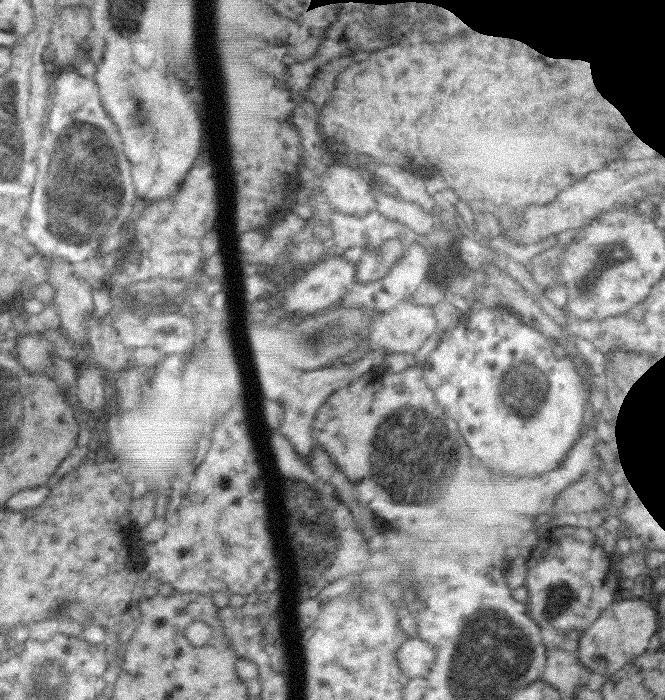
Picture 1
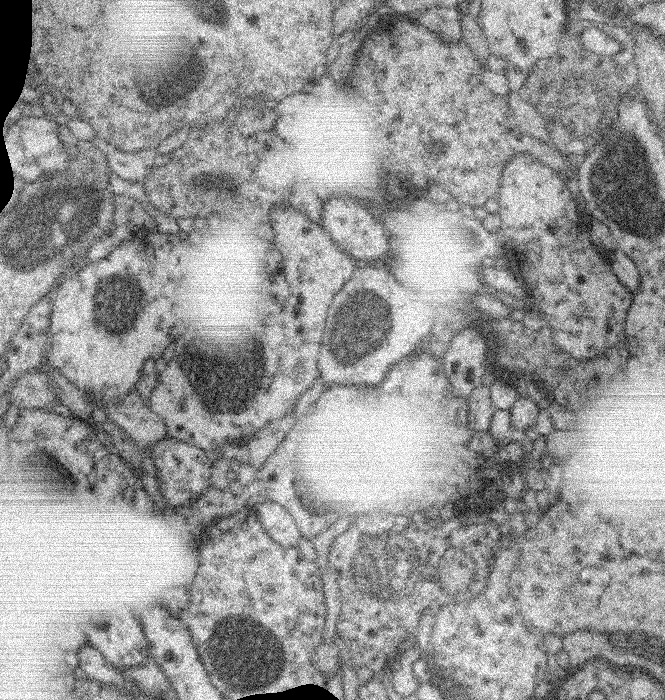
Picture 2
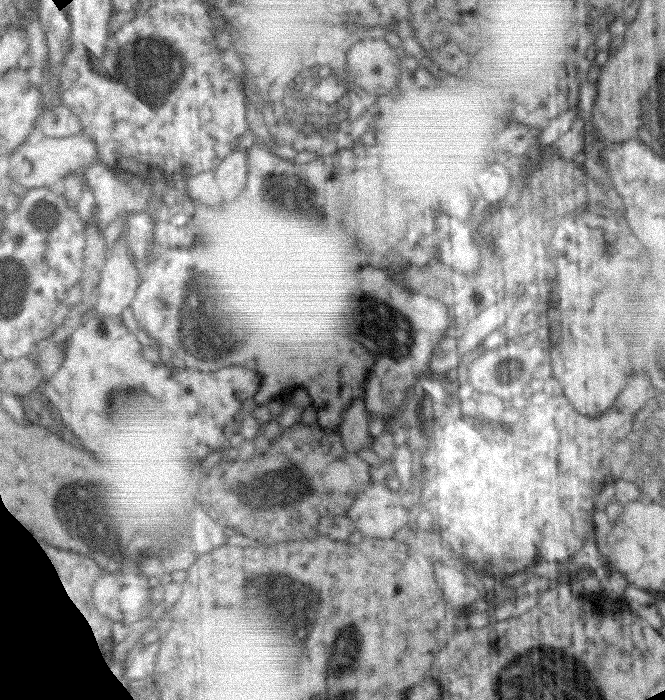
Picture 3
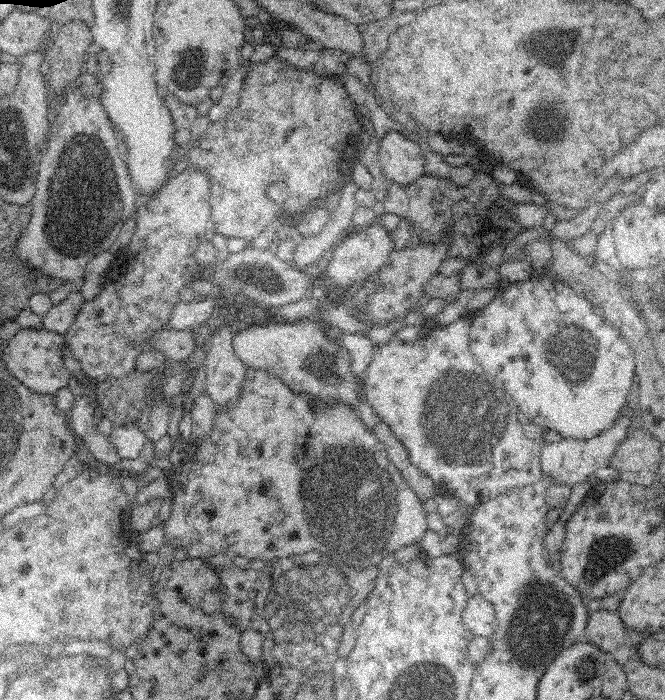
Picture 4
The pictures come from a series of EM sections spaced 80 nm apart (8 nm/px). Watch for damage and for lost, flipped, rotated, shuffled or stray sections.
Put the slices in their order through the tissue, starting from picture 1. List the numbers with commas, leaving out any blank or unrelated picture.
1, 4, 2, 3

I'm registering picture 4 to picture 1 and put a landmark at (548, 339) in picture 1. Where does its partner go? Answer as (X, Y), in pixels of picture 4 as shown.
(594, 297)

